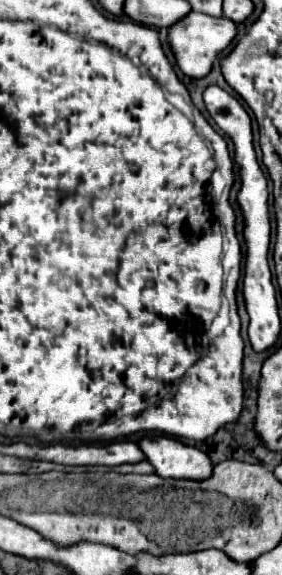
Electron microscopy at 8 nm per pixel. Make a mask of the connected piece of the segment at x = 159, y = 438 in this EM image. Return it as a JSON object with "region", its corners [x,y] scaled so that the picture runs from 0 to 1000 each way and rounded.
{"region":[[[564,753],[521,757],[493,767],[493,777],[550,812],[550,823],[578,833],[720,837],[755,826],[755,805],[727,784],[649,774],[613,760]]]}

